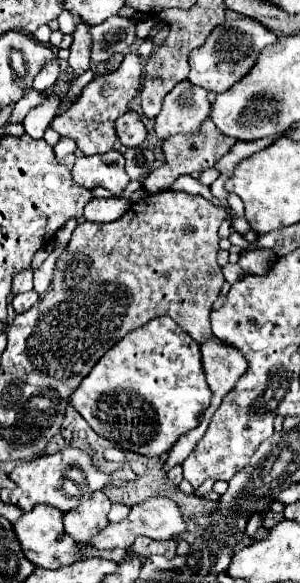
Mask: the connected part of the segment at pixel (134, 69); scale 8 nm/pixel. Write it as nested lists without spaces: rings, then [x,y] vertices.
[[[127,53],[127,57],[123,59],[123,63],[119,65],[117,71],[109,73],[109,75],[99,75],[95,77],[79,95],[79,99],[61,115],[57,115],[51,121],[51,129],[55,129],[57,133],[71,137],[77,147],[87,155],[97,155],[97,153],[105,153],[111,151],[115,147],[117,141],[117,133],[115,133],[115,121],[127,111],[127,103],[135,97],[139,85],[141,85],[141,59],[135,53]]]

